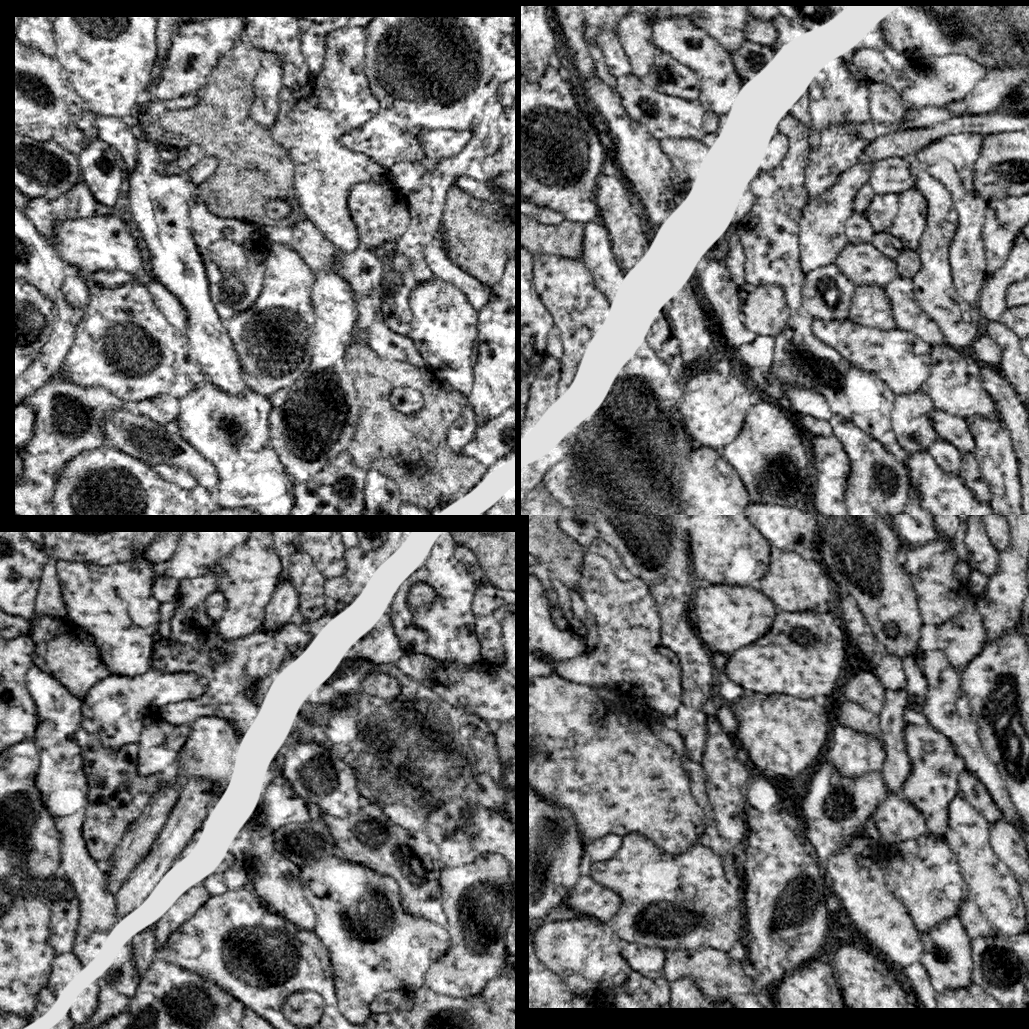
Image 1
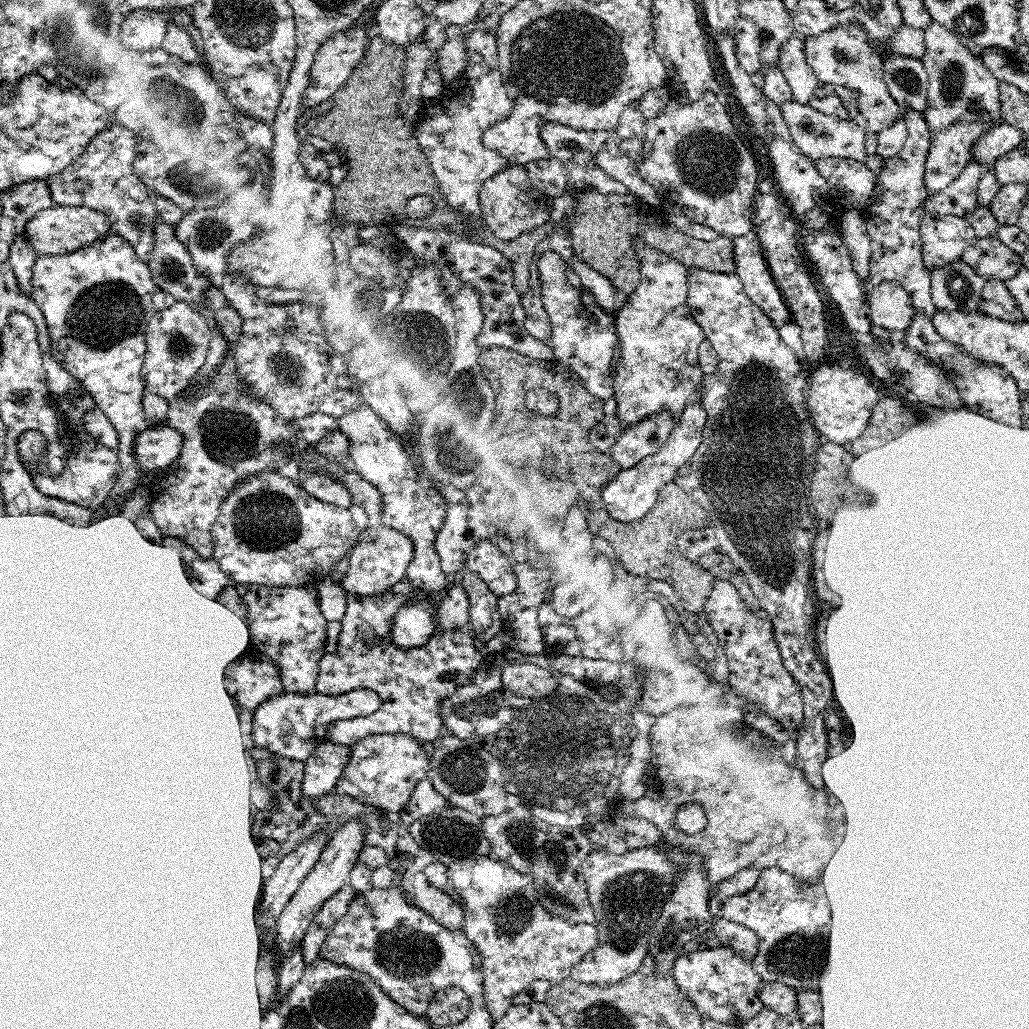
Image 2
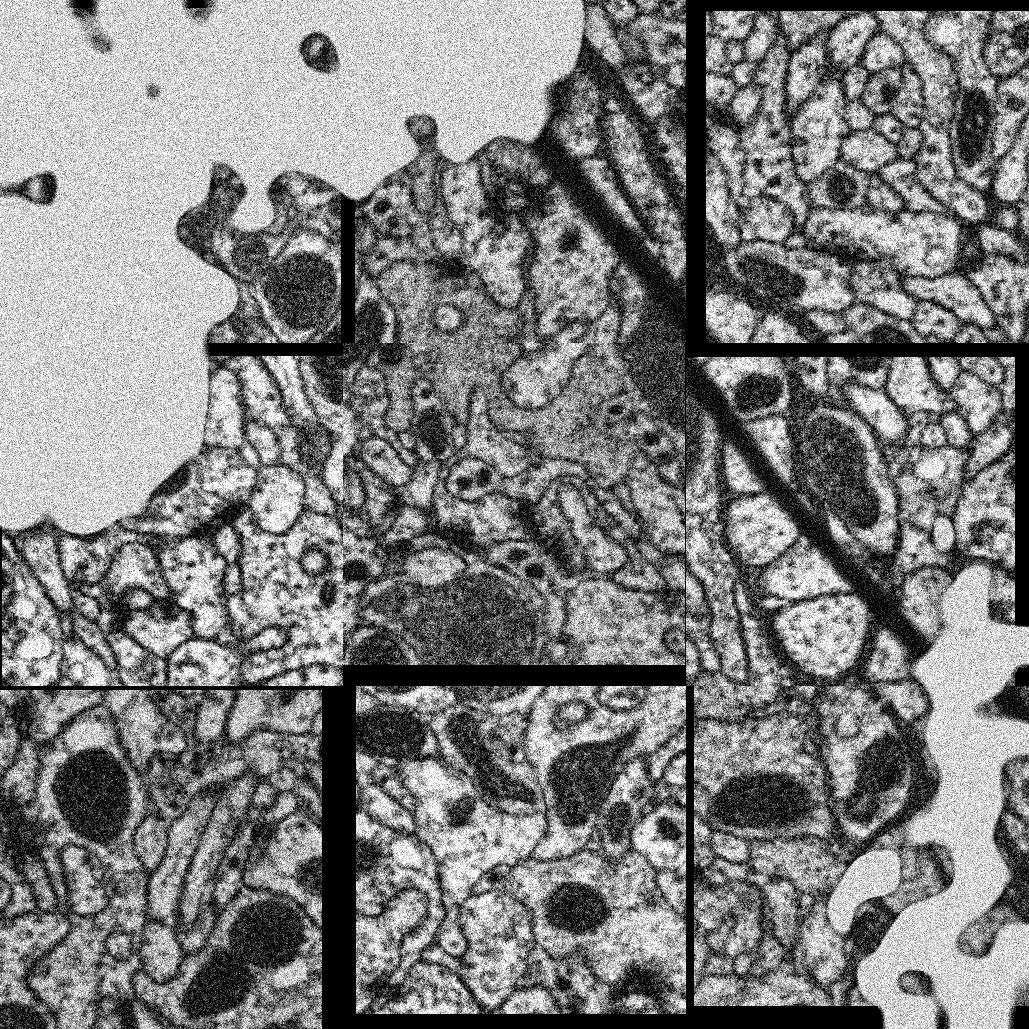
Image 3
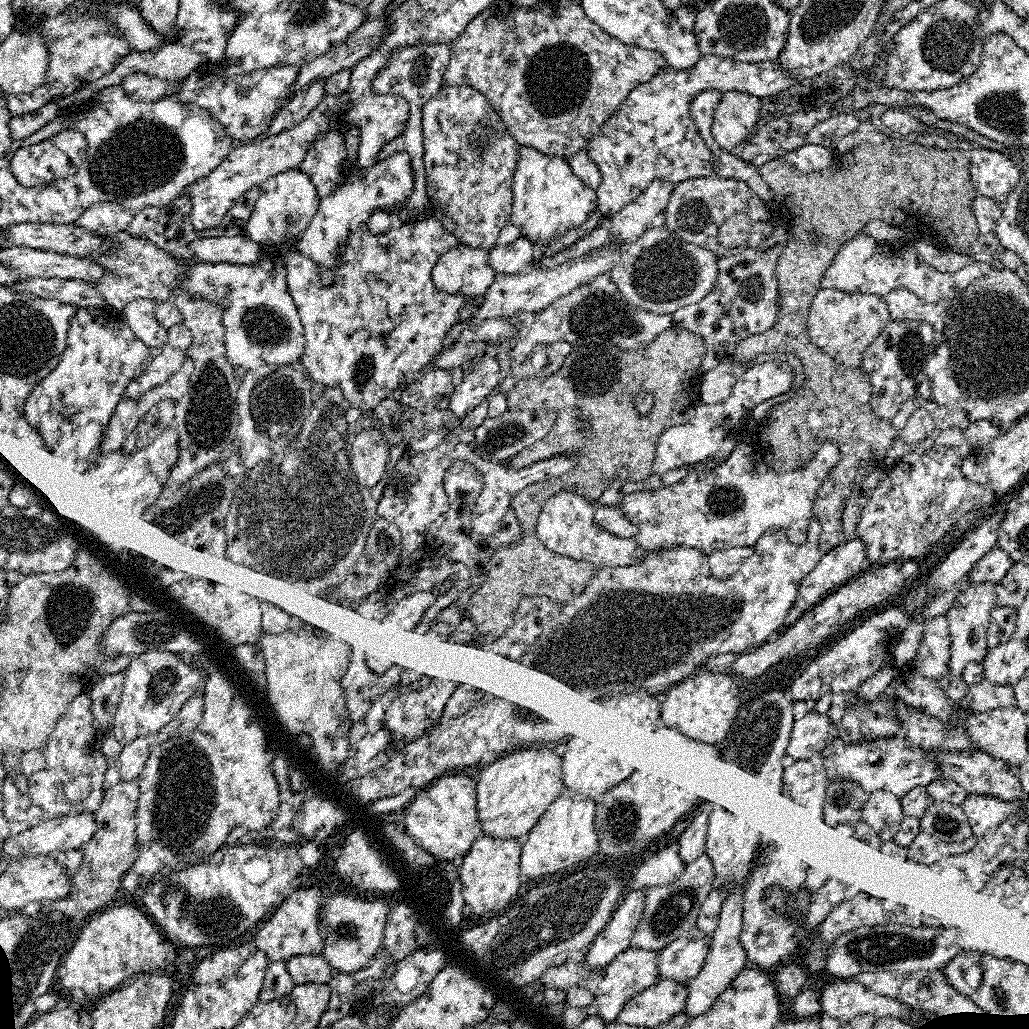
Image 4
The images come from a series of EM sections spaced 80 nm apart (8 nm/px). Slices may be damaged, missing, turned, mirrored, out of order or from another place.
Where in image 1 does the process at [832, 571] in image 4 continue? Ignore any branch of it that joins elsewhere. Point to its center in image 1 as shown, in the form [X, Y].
[609, 278]

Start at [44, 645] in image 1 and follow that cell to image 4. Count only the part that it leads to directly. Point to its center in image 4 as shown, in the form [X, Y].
[326, 162]

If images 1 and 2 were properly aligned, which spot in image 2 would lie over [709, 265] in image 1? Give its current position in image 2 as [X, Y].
[832, 252]

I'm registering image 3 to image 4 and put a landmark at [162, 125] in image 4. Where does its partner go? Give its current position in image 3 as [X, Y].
[64, 769]

